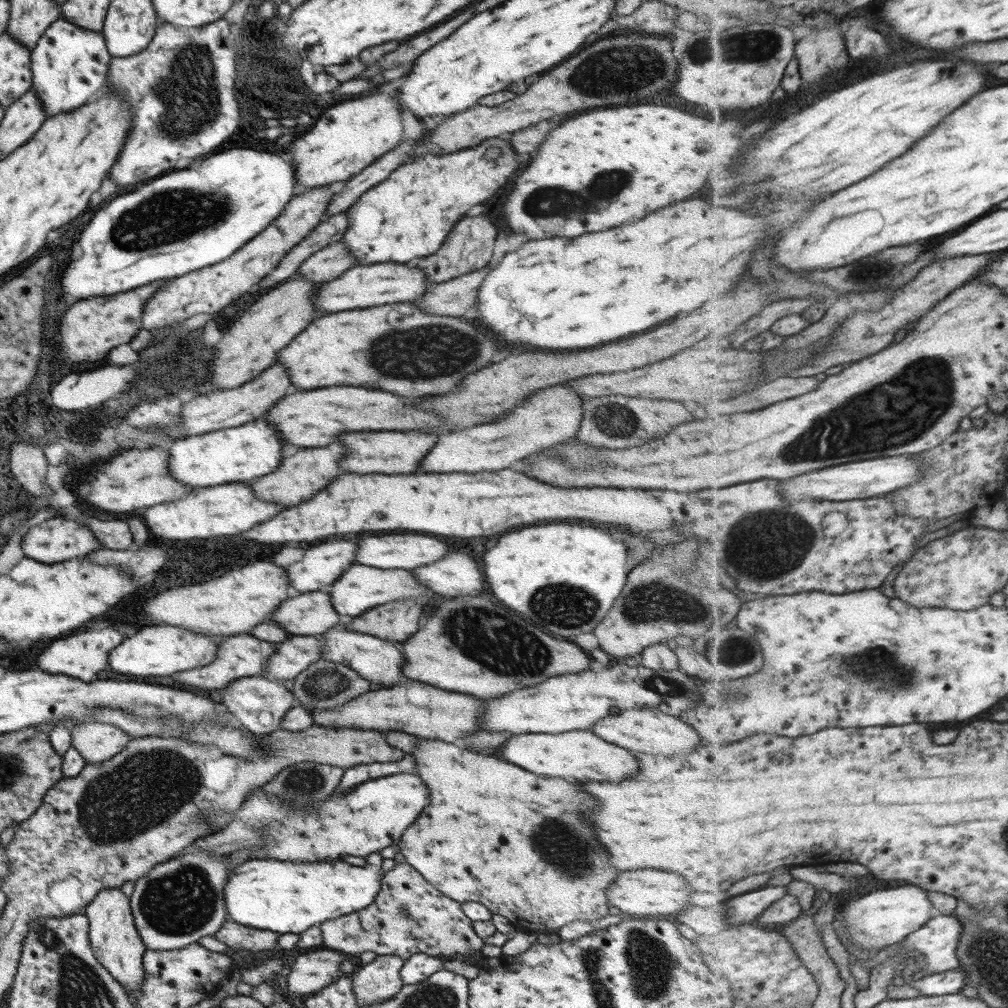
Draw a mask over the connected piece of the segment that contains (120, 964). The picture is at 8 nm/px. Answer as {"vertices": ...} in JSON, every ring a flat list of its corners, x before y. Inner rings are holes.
{"vertices":[[104,888,87,904,84,913,89,920,89,942,96,960,114,976,116,982,124,986,129,998,136,1005,132,994,144,984,146,973,142,960,147,949,134,924,129,898,120,888]]}

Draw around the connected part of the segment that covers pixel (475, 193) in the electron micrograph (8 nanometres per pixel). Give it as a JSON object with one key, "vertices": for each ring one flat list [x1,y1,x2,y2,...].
{"vertices":[[494,138,486,140,476,148,456,150,456,152,444,152,444,154,426,154,422,158,414,158,408,164,402,164,397,170,389,174,388,178,377,186,368,189,358,198,358,201,347,210,348,227,343,235,342,242,346,244,348,252,354,256,358,265,410,262,412,258,430,256,439,250,442,243,460,220,462,214,466,214,472,206,482,204,484,200,492,198,506,182,512,178,512,174,518,170,520,162,516,160,516,154,508,146,506,140]]}

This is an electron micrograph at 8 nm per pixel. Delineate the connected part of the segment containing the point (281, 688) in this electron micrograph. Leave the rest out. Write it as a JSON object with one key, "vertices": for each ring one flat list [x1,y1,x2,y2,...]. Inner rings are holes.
{"vertices":[[252,676,234,680,222,692,220,703,226,706,227,712,238,724,244,725,252,733,268,735,279,729,283,717,296,705,293,692,287,690,282,682,266,679,263,676]]}

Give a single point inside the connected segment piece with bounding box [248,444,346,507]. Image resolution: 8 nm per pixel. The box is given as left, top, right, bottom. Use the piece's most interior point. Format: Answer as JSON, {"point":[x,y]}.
{"point":[297,477]}

